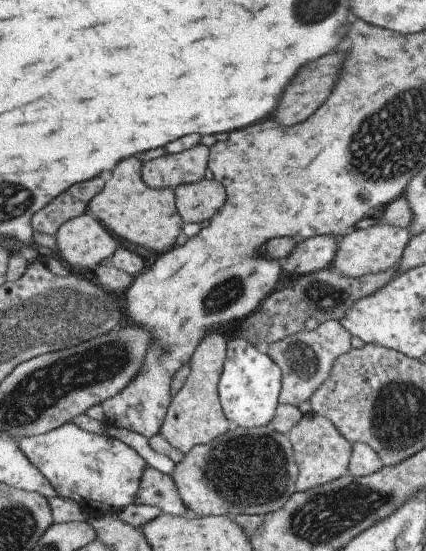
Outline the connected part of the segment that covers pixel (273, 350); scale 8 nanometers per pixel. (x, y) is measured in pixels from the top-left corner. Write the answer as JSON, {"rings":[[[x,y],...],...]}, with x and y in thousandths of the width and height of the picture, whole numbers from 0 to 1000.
{"rings":[[[765,581],[744,588],[737,599],[711,597],[692,606],[676,606],[660,617],[629,623],[620,641],[643,657],[660,677],[660,704],[650,731],[697,739],[704,730],[723,730],[728,719],[765,693],[793,646],[812,642],[822,630],[824,610],[793,588],[793,583]]]}

